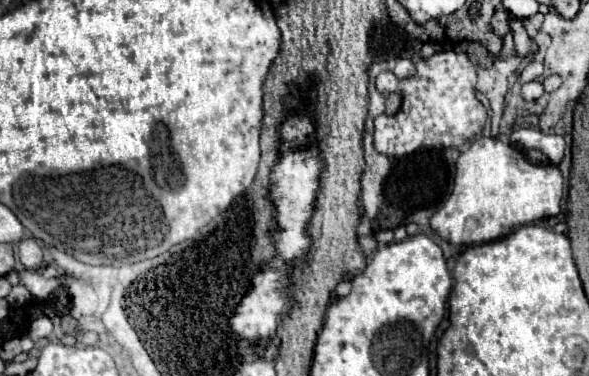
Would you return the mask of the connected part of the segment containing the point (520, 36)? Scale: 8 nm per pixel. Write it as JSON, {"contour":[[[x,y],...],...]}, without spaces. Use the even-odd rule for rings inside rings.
{"contour":[[[511,21],[511,29],[513,29],[513,37],[515,37],[515,51],[519,57],[533,57],[537,53],[537,45],[529,39],[523,23],[519,21]]]}

